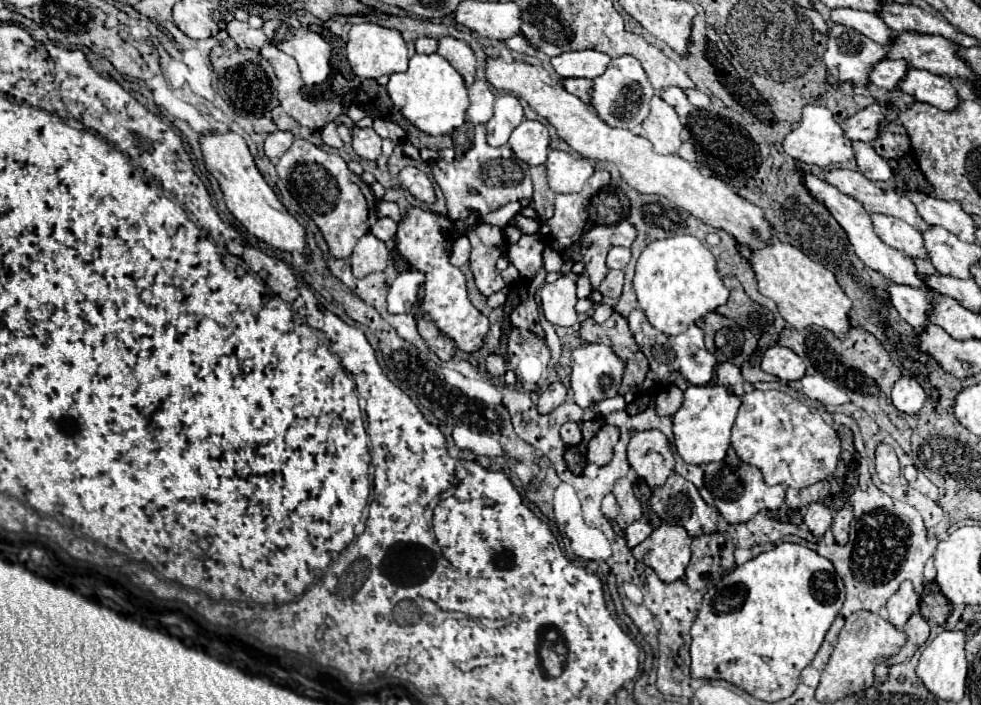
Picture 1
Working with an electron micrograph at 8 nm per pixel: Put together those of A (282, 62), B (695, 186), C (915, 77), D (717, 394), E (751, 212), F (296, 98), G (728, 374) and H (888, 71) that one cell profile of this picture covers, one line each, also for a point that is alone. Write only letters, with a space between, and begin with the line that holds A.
A F
B E
C
D
G
H

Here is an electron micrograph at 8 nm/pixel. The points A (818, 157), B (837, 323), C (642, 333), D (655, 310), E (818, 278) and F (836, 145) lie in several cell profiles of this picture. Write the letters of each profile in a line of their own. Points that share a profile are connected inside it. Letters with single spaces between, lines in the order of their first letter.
A F
B E
C
D

